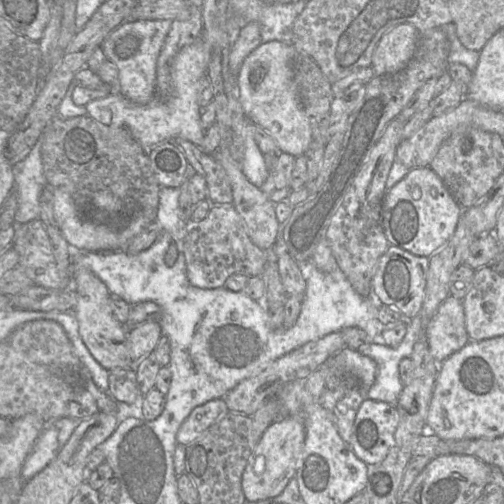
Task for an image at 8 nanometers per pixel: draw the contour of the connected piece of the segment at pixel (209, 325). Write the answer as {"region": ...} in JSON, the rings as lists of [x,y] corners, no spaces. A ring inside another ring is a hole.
{"region":[[[160,188],[156,223],[161,227],[161,235],[150,248],[135,255],[125,250],[80,252],[91,271],[106,285],[112,296],[121,298],[130,305],[152,301],[162,310],[159,323],[163,335],[169,339],[171,349],[170,362],[167,365],[171,371],[171,385],[166,394],[165,408],[170,413],[169,419],[173,419],[174,415],[177,416],[175,421],[178,424],[173,429],[174,443],[177,443],[176,434],[181,424],[195,407],[223,398],[240,381],[258,375],[283,355],[348,327],[362,328],[372,340],[381,339],[384,326],[378,319],[380,304],[373,295],[368,298],[359,295],[340,269],[324,273],[313,263],[309,265],[309,278],[306,281],[306,292],[299,318],[294,326],[282,329],[272,329],[268,312],[258,301],[251,299],[243,291],[234,292],[225,287],[202,289],[191,285],[187,278],[184,255],[187,222],[180,212],[179,195],[179,188]],[[171,244],[177,249],[177,259],[173,266],[168,266],[165,263],[165,255]]]}

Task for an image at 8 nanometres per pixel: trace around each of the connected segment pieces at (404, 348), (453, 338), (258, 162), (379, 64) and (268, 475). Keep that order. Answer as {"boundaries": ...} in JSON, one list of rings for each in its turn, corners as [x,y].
{"boundaries":[[[[417,315],[412,319],[406,320],[407,331],[403,340],[397,347],[389,347],[381,341],[373,341],[372,343],[362,345],[357,349],[357,351],[361,354],[373,359],[378,366],[375,382],[366,391],[367,398],[369,399],[387,402],[392,405],[397,403],[397,400],[404,387],[399,376],[399,363],[403,358],[410,358],[415,343],[423,334],[423,318],[421,315]]],[[[449,295],[427,322],[424,335],[438,364],[468,344],[462,300]]],[[[247,119],[245,127],[245,152],[242,171],[247,179],[260,188],[269,176],[265,165],[264,154],[255,140],[255,124]]],[[[408,23],[387,31],[372,56],[374,75],[393,74],[405,68],[414,55],[418,37],[417,29]]],[[[302,413],[285,414],[274,421],[261,436],[242,475],[242,488],[248,502],[280,495],[289,481],[296,477],[306,437]]]]}

